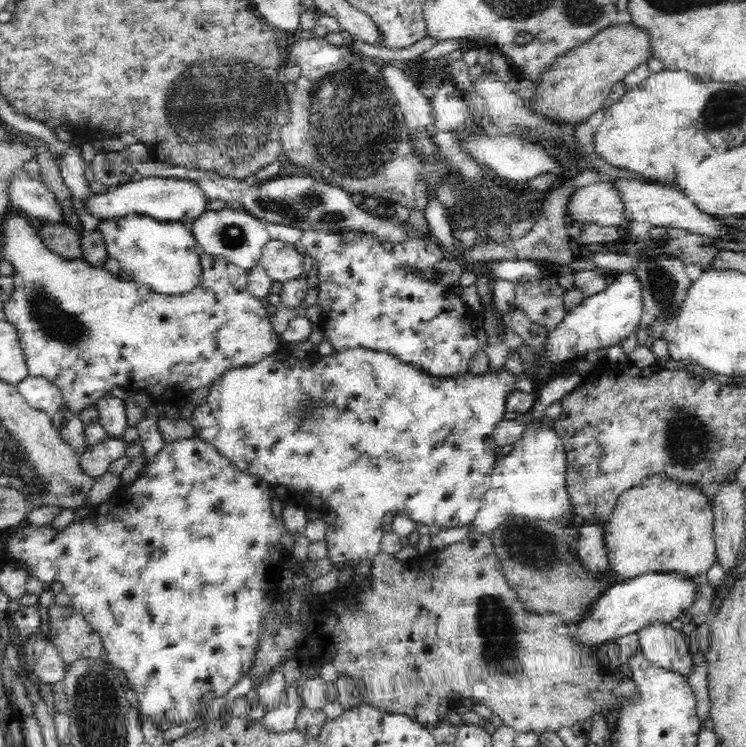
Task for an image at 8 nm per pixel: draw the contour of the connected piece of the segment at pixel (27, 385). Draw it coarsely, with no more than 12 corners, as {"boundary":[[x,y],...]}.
{"boundary":[[28,375],[17,389],[26,403],[49,414],[65,410],[60,390]]}

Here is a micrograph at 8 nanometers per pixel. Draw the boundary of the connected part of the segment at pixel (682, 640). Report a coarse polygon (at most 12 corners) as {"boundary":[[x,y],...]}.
{"boundary":[[656,621],[639,632],[652,664],[685,677],[694,655],[688,636]]}

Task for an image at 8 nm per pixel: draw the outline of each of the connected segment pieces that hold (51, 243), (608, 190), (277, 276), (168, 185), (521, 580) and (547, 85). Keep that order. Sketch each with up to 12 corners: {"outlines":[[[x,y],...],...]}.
{"outlines":[[[37,221],[44,244],[65,259],[82,259],[81,233]],[[606,180],[574,190],[572,227],[627,223],[620,191]],[[281,240],[261,248],[260,265],[273,282],[302,277],[300,253]],[[149,176],[92,193],[96,218],[150,216],[193,223],[207,212],[200,185]],[[518,516],[489,533],[529,612],[573,625],[615,584],[577,554],[578,528]],[[612,25],[550,61],[526,107],[558,127],[602,109],[652,57]]]}

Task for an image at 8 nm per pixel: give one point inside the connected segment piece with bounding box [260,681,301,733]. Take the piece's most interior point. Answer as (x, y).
(282, 719)

